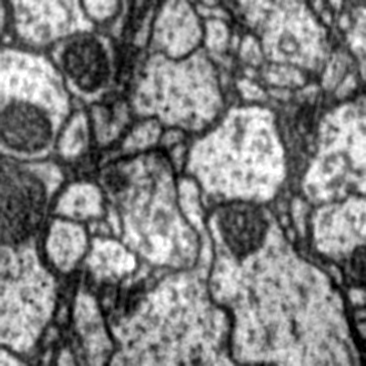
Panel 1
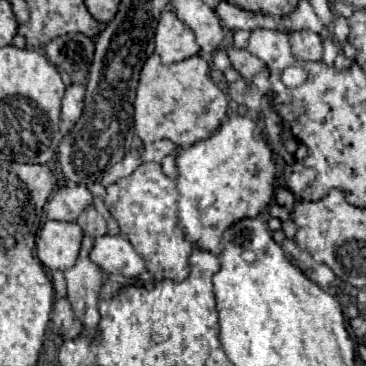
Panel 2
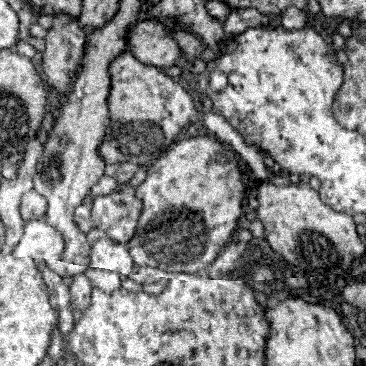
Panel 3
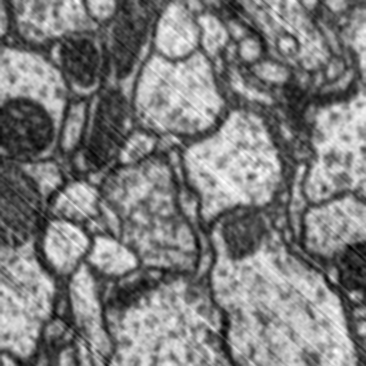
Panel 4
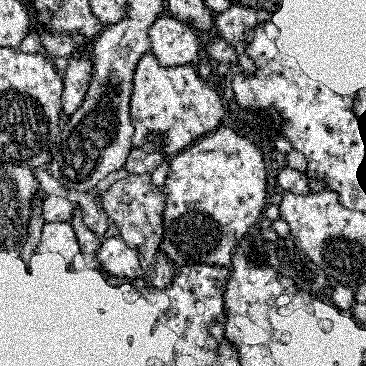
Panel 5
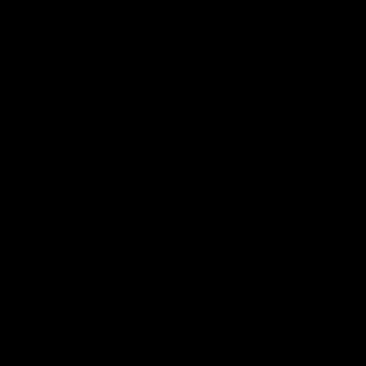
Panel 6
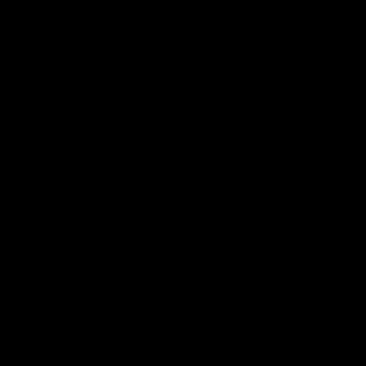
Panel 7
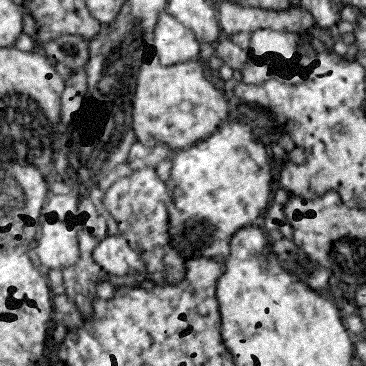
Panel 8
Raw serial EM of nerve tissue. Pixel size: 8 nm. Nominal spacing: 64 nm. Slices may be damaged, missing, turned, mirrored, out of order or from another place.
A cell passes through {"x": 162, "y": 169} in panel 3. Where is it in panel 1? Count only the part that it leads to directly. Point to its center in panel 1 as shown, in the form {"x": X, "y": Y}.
{"x": 244, "y": 159}

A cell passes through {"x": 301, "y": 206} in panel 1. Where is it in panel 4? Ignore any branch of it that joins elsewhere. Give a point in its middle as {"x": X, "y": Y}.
{"x": 299, "y": 204}

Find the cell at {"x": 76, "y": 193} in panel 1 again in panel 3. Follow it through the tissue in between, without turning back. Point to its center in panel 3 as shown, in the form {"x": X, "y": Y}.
{"x": 33, "y": 206}

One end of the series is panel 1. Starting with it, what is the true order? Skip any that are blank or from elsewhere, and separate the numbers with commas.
1, 4, 2, 8, 5, 3

